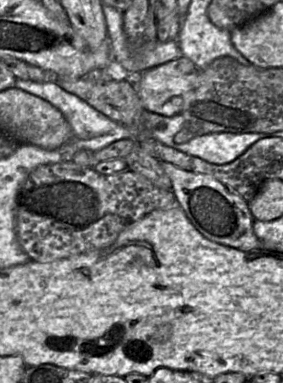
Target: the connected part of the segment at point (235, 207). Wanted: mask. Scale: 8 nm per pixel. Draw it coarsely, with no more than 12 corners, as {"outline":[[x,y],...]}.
{"outline":[[161,161],[207,239],[262,250],[249,203],[211,175]]}

